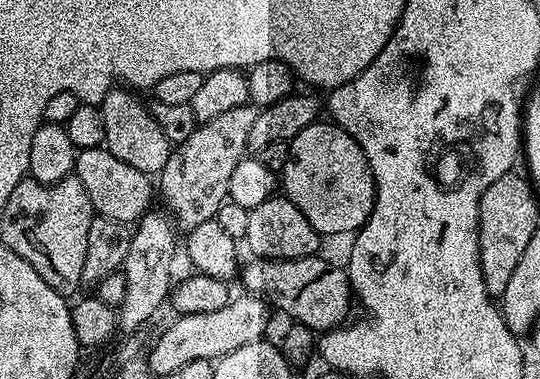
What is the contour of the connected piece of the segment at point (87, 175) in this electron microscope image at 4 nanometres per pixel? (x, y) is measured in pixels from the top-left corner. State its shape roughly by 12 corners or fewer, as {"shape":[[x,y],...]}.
{"shape":[[105,146],[77,154],[96,215],[132,225],[153,180]]}

